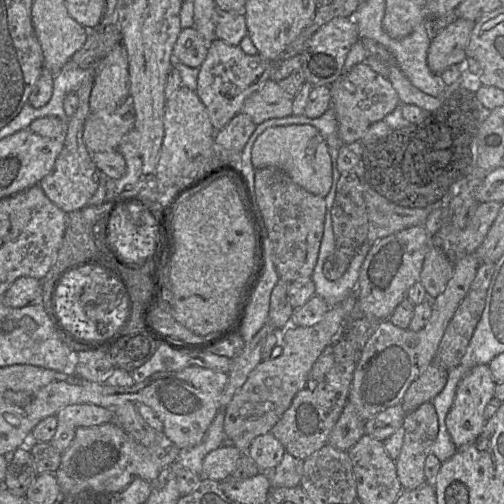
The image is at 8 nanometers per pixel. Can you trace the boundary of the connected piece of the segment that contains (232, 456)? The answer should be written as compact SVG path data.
M221 446L213 450L203 460L202 476L222 482L236 470L242 452L235 446Z

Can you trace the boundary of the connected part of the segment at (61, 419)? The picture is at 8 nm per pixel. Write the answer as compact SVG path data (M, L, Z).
M75 404L61 409L56 417L57 427L50 444L63 453L70 446L78 428L112 422L114 412L112 409L94 404Z

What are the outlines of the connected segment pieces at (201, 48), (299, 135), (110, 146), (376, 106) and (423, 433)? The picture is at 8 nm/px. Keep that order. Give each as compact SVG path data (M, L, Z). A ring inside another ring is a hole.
M192 28L180 31L173 47L173 58L190 68L199 68L207 55L208 44L200 34Z
M286 125L266 129L252 147L255 169L277 167L306 191L325 197L331 188L332 167L328 147L320 132L312 125Z
M131 99L121 102L114 111L88 114L83 139L90 153L117 151L123 138L134 127L135 108Z
M366 62L359 63L347 73L341 74L330 86L331 106L335 109L338 122L338 136L344 145L357 146L366 130L375 122L381 121L401 104L393 85L387 77L375 72Z
M426 402L405 415L405 430L400 455L395 460L403 490L413 490L426 482L424 465L436 440L439 424L436 410Z

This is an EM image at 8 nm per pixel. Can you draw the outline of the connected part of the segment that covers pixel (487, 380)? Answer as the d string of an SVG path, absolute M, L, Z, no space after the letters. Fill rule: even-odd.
M488 365L475 366L459 382L445 420L457 449L481 434L487 421L484 412L494 398L496 384Z

